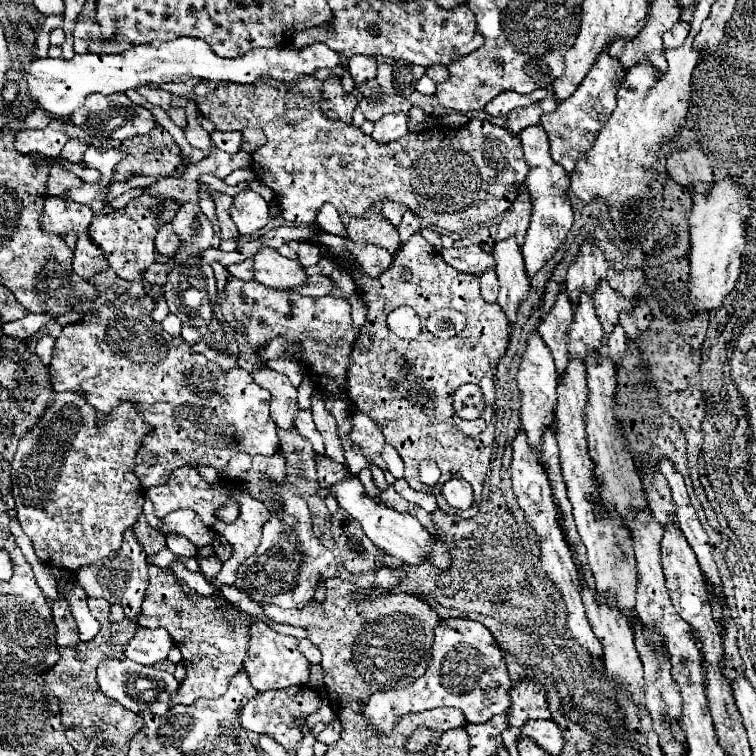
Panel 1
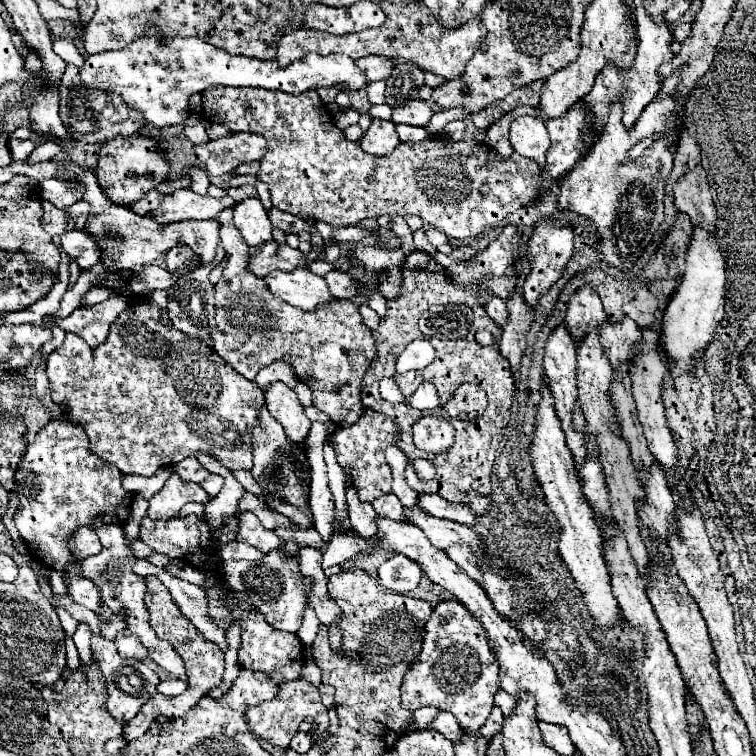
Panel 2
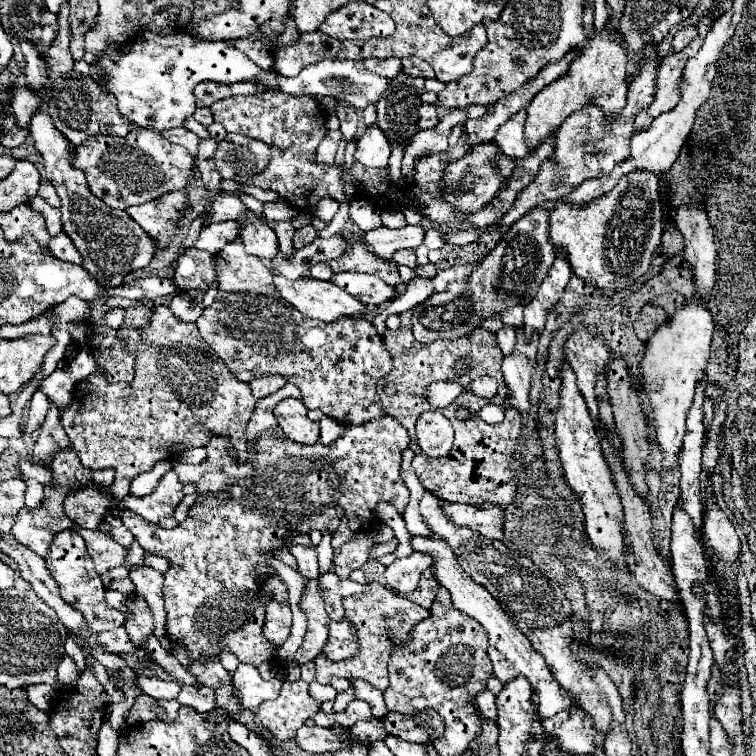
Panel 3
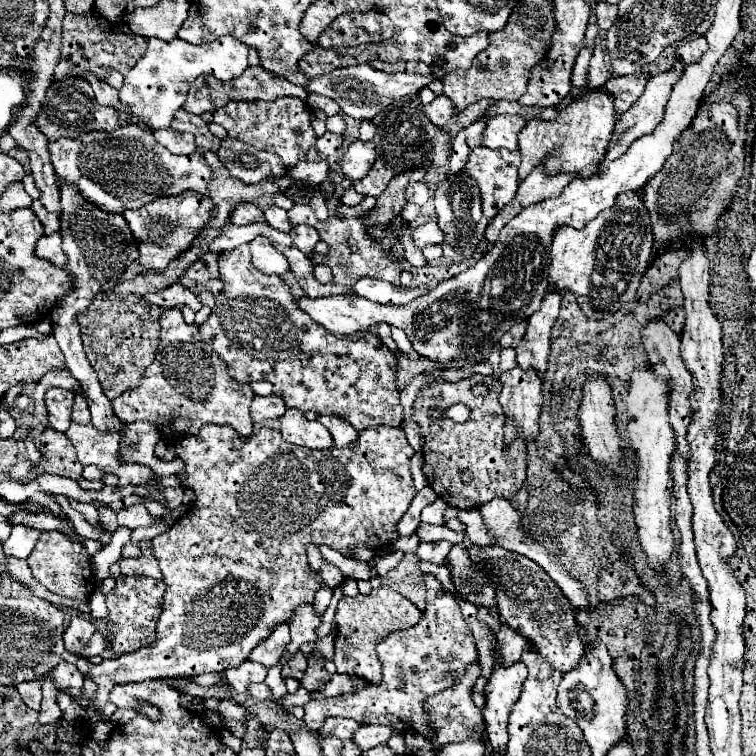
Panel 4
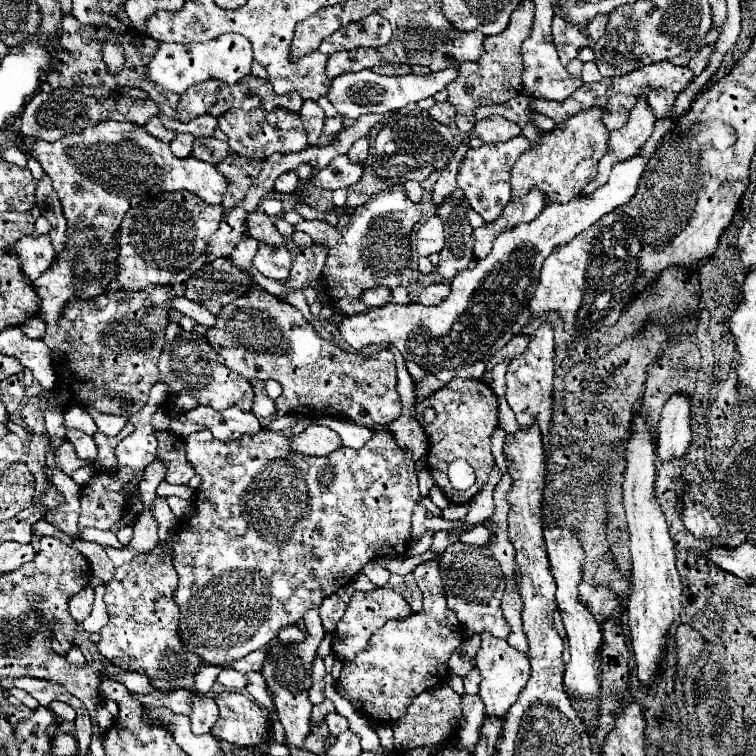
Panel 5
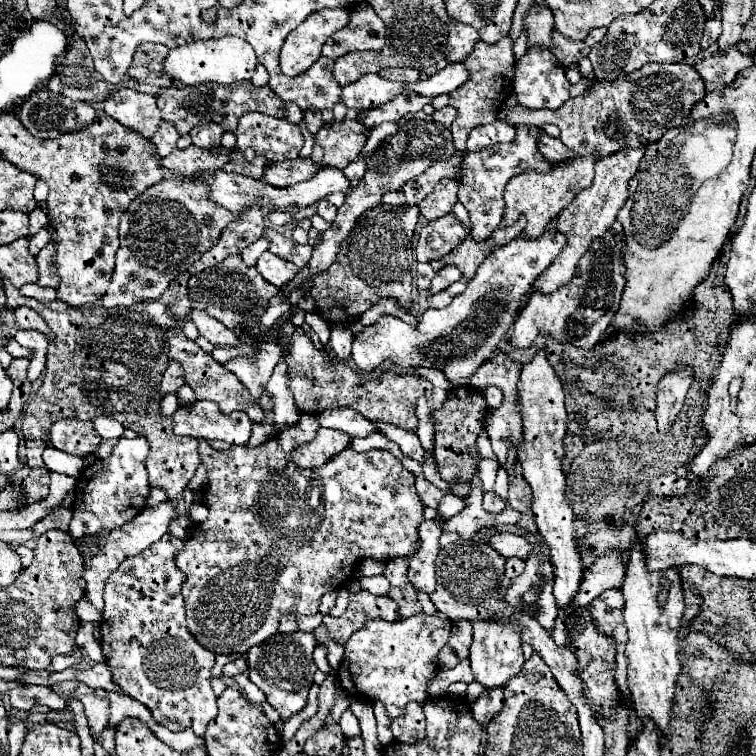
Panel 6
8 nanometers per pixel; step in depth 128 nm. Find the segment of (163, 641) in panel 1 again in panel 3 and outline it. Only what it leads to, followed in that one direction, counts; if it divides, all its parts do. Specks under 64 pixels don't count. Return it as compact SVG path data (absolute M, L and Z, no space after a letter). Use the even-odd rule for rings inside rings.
M124 626L112 630L112 632L100 632L100 644L106 644L106 650L112 650L116 654L130 654L136 652L138 648L132 646L126 638L128 634L124 632Z

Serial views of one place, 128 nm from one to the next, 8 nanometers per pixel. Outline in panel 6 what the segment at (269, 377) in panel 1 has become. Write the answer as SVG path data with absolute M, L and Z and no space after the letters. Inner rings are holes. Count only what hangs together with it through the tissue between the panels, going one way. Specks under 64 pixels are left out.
M318 428L318 434L312 442L300 444L292 450L292 460L300 468L318 468L320 464L326 464L332 456L348 448L350 436L340 430L330 428Z

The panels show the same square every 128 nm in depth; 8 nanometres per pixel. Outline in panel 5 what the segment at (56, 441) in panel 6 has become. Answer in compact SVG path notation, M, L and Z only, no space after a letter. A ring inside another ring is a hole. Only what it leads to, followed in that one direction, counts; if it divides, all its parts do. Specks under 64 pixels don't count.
M70 406L64 412L64 418L66 418L66 422L64 422L66 428L78 428L78 430L90 434L90 436L96 432L96 424L94 424L92 416L82 406Z

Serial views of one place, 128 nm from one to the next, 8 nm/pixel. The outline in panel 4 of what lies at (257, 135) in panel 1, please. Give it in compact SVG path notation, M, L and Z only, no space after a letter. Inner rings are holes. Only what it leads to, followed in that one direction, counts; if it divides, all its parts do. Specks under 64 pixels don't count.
M230 136L222 140L218 158L228 168L228 174L242 180L244 184L258 184L270 176L286 176L286 168L280 164L280 158L276 154L258 150Z

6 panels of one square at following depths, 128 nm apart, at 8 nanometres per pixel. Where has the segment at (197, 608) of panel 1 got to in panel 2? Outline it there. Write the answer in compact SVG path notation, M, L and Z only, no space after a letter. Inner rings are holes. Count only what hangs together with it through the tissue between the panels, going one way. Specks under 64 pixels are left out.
M146 576L146 608L150 612L150 626L156 630L156 636L162 638L162 640L168 640L176 652L180 654L180 658L184 660L184 666L186 666L186 674L188 674L188 690L180 696L164 696L164 694L156 694L152 700L148 700L148 704L144 704L144 708L140 708L140 712L126 722L124 726L124 736L126 740L136 740L140 738L150 722L156 718L156 716L168 716L168 718L178 718L178 716L184 716L192 706L196 706L196 702L206 696L212 688L216 688L216 684L220 684L224 680L224 650L206 640L204 634L194 628L194 624L178 610L176 602L172 600L168 588L156 578L156 576Z

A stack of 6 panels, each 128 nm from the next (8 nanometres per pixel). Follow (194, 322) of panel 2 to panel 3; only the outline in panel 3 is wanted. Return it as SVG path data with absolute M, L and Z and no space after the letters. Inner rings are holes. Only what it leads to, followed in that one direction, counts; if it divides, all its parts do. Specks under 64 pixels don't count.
M198 288L196 290L184 290L184 292L178 292L170 298L168 308L172 310L172 314L180 322L194 322L204 312L202 298L204 298L204 292Z

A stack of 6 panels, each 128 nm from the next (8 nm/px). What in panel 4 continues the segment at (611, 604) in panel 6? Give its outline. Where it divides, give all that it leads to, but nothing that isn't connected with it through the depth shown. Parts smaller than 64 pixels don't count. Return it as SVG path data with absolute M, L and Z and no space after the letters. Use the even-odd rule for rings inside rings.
M494 498L494 500L486 502L486 504L482 504L478 510L480 510L480 514L482 514L484 526L486 526L486 530L488 530L488 534L490 534L490 538L492 538L494 544L498 544L498 546L502 546L502 548L506 548L506 550L518 552L518 554L522 554L522 556L526 556L526 558L530 558L530 560L534 560L536 564L540 564L540 566L548 572L548 576L560 586L560 590L566 594L566 598L568 598L576 608L588 608L588 598L586 598L586 592L582 590L580 582L574 580L574 578L570 578L570 576L566 574L566 570L554 560L552 554L548 554L548 550L546 550L540 542L530 540L530 538L520 530L520 526L518 526L518 522L520 522L520 512L512 506L510 500Z

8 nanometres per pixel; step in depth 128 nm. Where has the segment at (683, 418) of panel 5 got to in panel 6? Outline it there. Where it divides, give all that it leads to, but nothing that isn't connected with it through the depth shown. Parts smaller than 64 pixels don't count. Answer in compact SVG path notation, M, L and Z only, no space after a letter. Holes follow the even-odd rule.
M686 366L670 372L668 376L664 376L664 380L660 380L656 396L658 428L672 428L676 416L684 406L684 398L690 384L692 384L692 372Z

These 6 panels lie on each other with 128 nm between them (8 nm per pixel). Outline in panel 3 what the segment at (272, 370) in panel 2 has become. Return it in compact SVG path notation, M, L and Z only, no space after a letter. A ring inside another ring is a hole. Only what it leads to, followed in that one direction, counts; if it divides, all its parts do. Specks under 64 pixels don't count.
M266 374L266 376L262 376L262 378L252 380L252 382L250 382L250 388L252 388L254 396L258 396L258 400L260 400L260 398L264 398L264 396L270 396L270 394L278 392L286 382L288 382L288 380L286 380L284 376L278 376L278 374L272 374L272 376L270 376L270 374Z

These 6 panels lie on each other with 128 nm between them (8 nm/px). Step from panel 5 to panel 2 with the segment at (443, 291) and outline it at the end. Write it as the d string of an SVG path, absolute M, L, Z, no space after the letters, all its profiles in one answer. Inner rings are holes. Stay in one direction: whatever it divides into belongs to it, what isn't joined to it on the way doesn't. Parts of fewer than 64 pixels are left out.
M330 270L324 280L328 282L328 290L332 296L336 298L354 298L358 286L356 286L356 278L346 274L346 272L340 272L340 270Z

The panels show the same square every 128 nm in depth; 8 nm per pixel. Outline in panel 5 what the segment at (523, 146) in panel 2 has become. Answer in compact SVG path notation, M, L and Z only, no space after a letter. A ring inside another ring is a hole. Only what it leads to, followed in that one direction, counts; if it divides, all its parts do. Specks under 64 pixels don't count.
M492 116L488 120L480 120L480 124L476 124L468 136L470 146L472 148L480 148L484 144L492 144L492 142L506 142L514 136L518 136L522 130L516 122L506 120L504 116Z

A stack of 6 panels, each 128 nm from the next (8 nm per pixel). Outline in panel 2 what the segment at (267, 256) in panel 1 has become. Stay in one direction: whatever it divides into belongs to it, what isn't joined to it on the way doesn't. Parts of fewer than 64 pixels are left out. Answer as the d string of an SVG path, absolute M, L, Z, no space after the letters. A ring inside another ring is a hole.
M302 266L294 268L292 272L274 270L264 280L274 296L302 310L312 310L316 304L332 300L326 282Z

